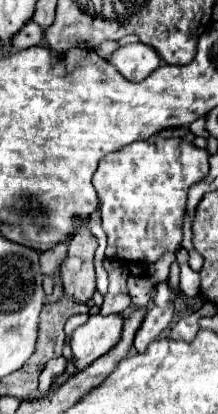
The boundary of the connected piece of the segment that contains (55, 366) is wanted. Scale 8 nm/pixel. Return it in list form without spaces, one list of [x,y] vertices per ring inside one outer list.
[[[63,356],[49,360],[49,362],[45,364],[43,372],[41,372],[41,378],[39,378],[39,390],[41,390],[41,392],[47,392],[49,386],[53,384],[53,380],[65,372],[65,366],[67,366],[67,360],[65,360]]]

